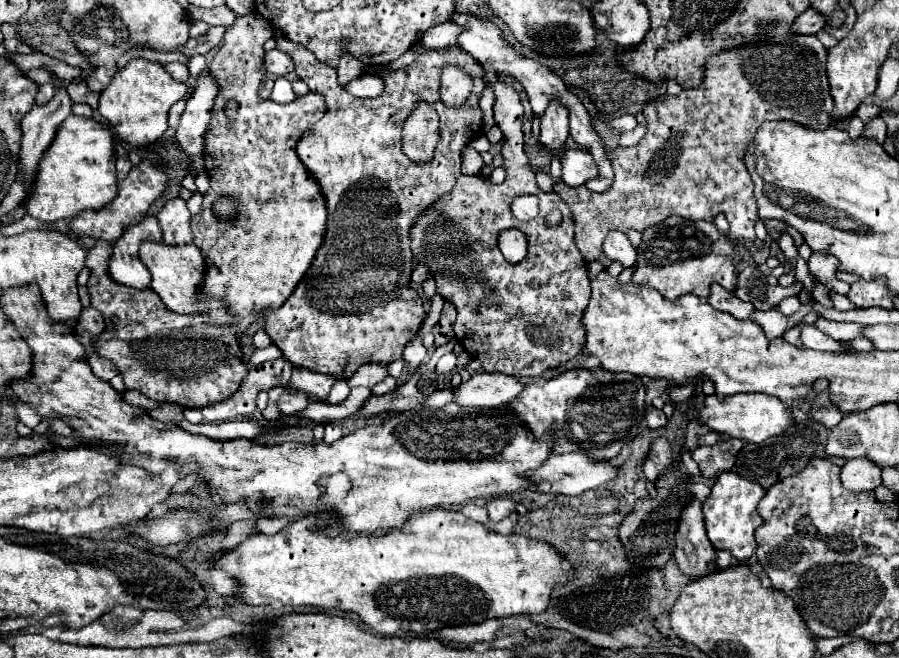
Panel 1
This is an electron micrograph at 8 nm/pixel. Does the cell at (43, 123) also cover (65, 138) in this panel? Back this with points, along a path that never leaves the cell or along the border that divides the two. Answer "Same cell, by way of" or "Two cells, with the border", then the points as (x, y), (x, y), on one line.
Two cells, with the border (27, 192), (31, 189), (37, 166), (43, 157), (43, 152), (51, 145), (59, 126), (72, 113)

